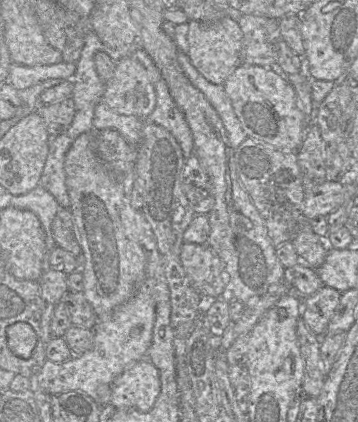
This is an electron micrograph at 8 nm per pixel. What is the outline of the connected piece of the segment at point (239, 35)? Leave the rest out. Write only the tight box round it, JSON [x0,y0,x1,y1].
[187,16,243,85]

